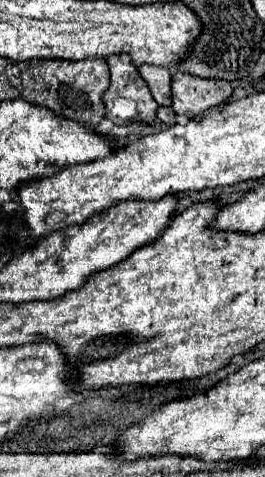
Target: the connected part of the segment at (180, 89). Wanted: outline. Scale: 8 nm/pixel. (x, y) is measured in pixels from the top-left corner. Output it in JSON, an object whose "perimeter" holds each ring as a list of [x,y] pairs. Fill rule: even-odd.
{"perimeter":[[[177,73],[173,79],[173,111],[179,117],[195,117],[231,97],[231,85],[223,79],[199,79]]]}

